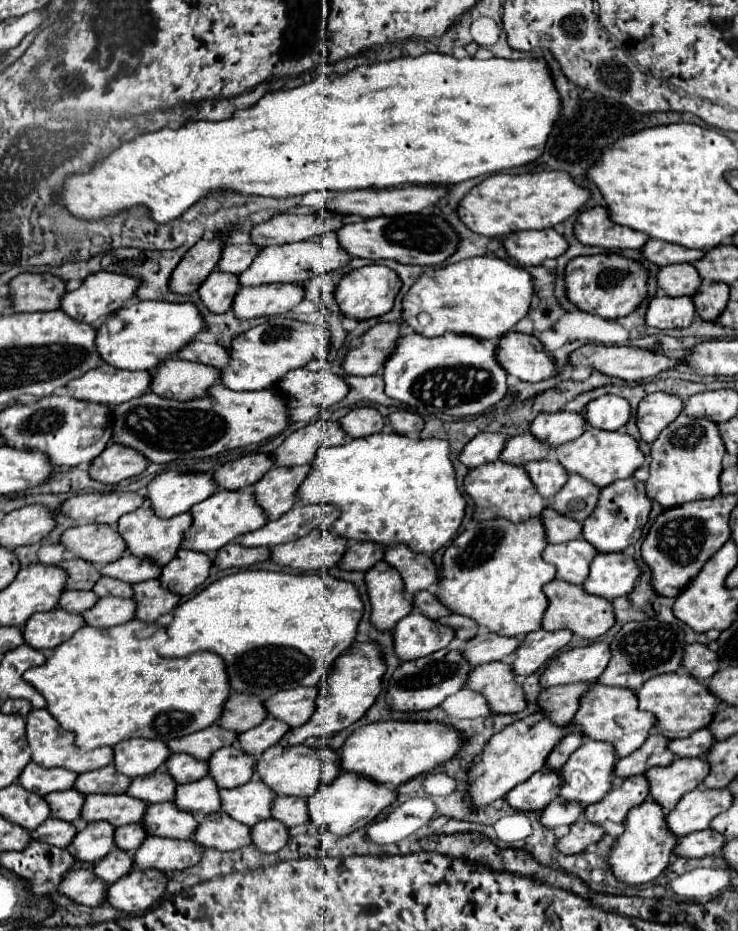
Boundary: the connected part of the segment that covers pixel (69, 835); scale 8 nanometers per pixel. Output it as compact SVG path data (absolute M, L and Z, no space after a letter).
M56 817L46 819L46 823L42 823L38 829L32 831L34 839L44 841L44 843L54 843L56 847L62 847L62 849L66 849L70 845L74 835L76 835L76 827L68 821L56 819Z

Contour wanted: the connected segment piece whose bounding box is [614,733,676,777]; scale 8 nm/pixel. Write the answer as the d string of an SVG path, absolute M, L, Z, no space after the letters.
M652 733L638 751L618 761L618 769L614 769L616 775L632 777L632 775L642 775L644 771L656 765L670 765L676 757L670 751L668 743L670 739L666 739L662 733Z

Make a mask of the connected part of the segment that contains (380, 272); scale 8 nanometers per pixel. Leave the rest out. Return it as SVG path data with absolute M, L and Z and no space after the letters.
M366 265L366 267L360 267L360 269L354 269L350 273L346 273L340 283L336 285L336 289L332 291L340 311L346 315L346 317L352 317L356 321L362 321L362 319L370 319L370 317L380 317L384 313L388 313L394 305L394 297L396 293L400 291L400 277L384 267L384 265Z

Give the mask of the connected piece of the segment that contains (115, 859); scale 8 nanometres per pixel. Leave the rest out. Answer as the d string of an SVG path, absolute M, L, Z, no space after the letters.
M114 849L110 851L110 855L106 855L104 859L100 859L94 865L94 873L106 881L106 883L116 883L120 877L128 875L134 869L134 857L122 849Z

